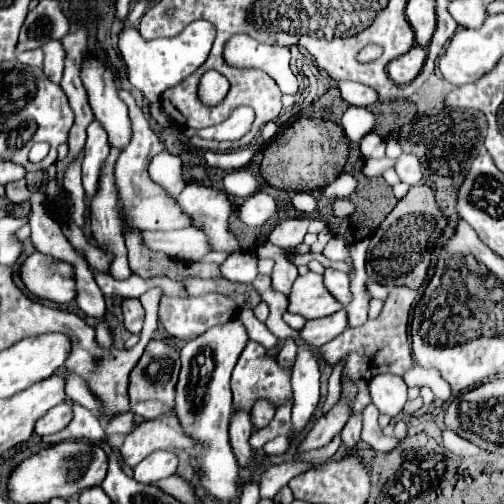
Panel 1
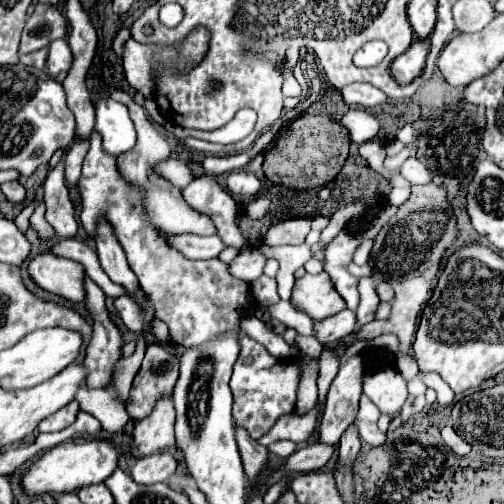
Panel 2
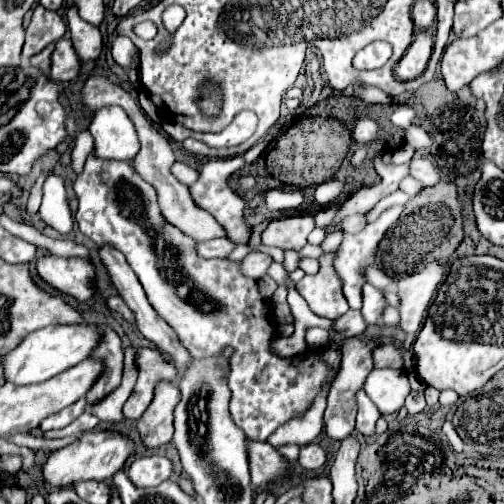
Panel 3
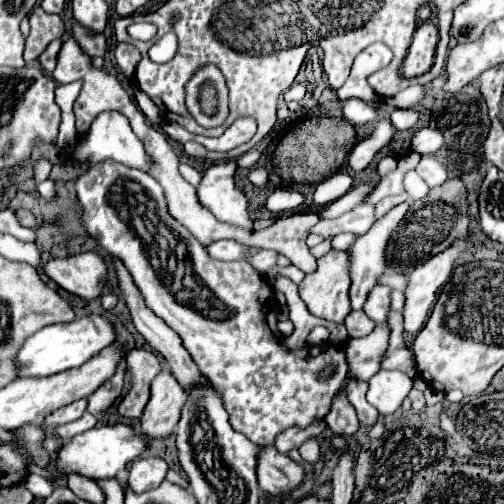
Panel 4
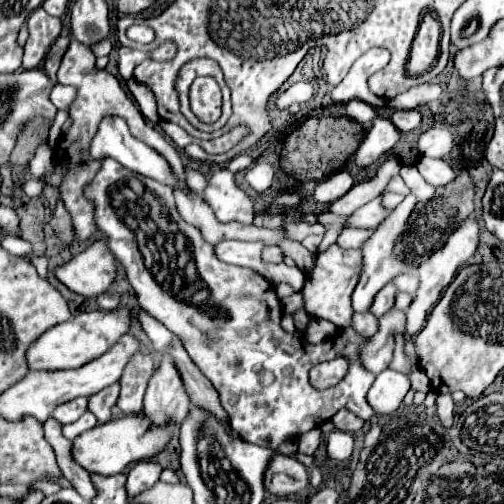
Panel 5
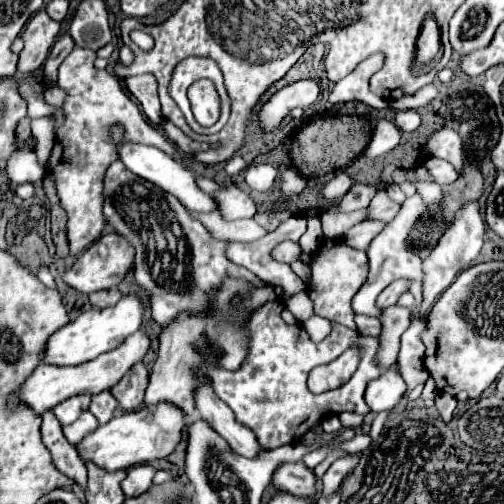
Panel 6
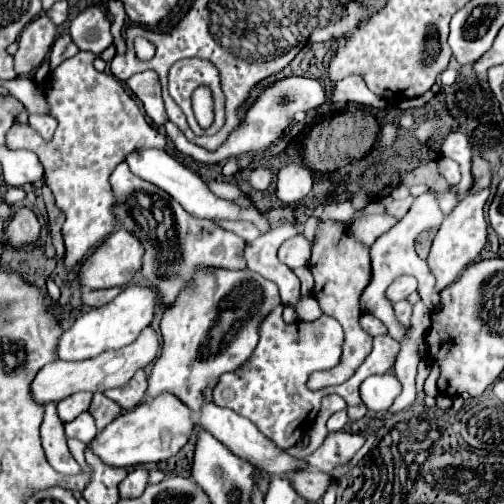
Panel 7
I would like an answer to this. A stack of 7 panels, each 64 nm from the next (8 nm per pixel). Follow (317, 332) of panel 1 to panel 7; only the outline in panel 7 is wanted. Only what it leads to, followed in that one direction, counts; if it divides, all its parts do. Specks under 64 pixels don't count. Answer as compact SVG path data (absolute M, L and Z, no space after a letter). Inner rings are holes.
M364 314L364 316L360 318L360 324L362 324L362 328L364 328L370 336L380 336L380 334L386 334L386 332L388 332L388 328L386 328L380 320L376 320L372 314Z

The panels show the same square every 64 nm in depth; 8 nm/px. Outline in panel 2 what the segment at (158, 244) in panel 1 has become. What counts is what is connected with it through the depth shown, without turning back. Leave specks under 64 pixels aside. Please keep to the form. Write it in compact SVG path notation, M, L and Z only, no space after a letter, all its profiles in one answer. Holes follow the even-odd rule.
M178 234L170 238L172 246L184 252L184 256L192 260L208 260L218 258L218 254L226 248L226 244L218 236L192 236L192 234Z

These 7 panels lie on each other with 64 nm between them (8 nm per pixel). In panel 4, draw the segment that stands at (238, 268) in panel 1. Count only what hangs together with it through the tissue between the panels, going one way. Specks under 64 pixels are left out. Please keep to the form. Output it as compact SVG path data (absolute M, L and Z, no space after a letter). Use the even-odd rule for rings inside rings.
M260 250L258 254L252 256L250 264L256 268L256 272L264 274L268 268L272 268L276 264L276 260L278 260L278 252L276 250Z

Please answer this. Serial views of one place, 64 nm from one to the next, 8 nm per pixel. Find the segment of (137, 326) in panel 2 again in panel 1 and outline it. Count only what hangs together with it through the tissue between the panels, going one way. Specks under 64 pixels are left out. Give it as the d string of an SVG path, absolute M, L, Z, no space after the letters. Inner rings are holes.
M124 298L122 304L122 314L124 314L124 326L128 332L138 334L142 330L142 318L144 318L144 308L138 298Z

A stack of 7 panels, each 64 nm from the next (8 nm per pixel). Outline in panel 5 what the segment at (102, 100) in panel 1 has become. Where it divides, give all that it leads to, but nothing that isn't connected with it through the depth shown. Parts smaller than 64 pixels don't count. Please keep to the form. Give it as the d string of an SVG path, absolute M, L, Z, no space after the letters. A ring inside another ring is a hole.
M104 118L104 120L100 122L100 128L98 128L98 134L96 134L94 140L92 140L90 152L92 152L92 156L96 156L96 158L110 156L110 158L118 160L122 166L126 166L128 170L132 170L132 172L136 172L136 174L140 174L140 176L148 176L148 178L152 178L152 180L164 184L164 186L170 186L172 190L182 190L182 192L188 192L188 190L190 190L188 184L186 184L186 180L180 180L180 178L176 176L176 172L172 172L172 166L168 164L168 160L164 160L164 156L160 156L154 148L150 148L148 144L136 140L136 138L130 134L130 130L128 130L128 126L126 126L126 120L122 120L122 118Z

